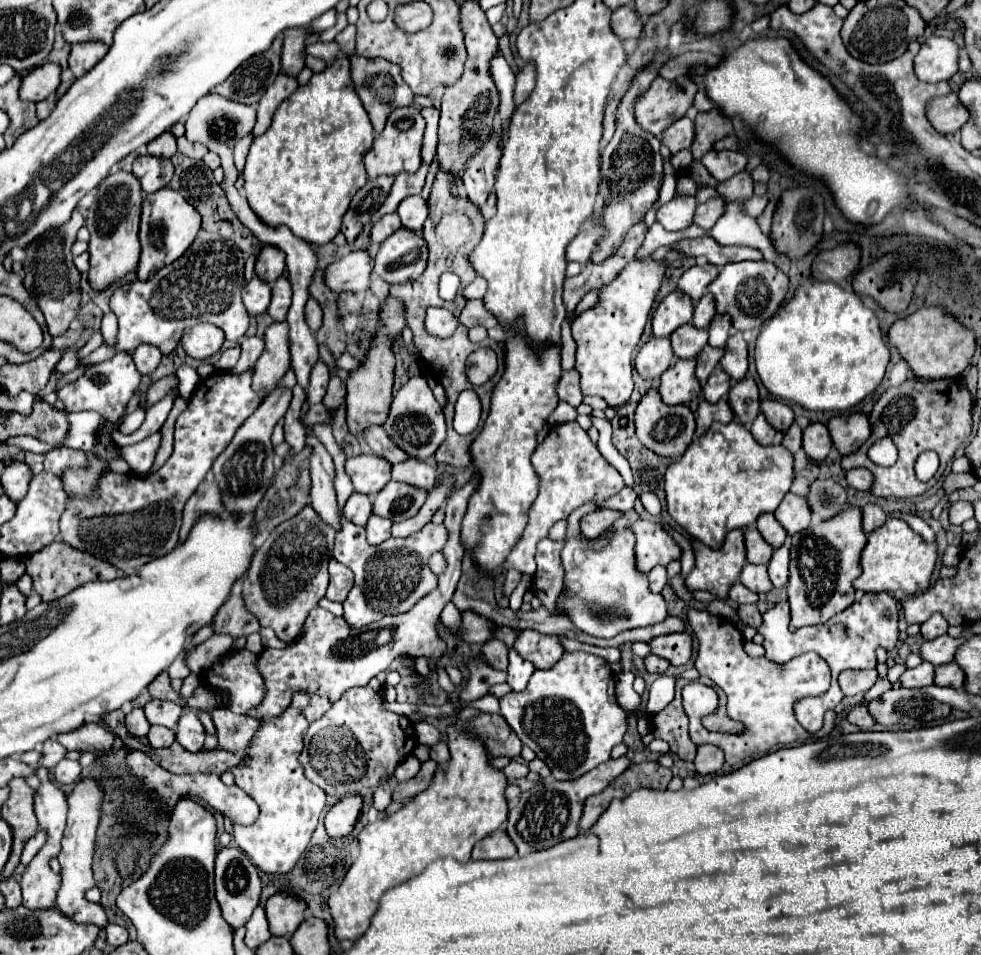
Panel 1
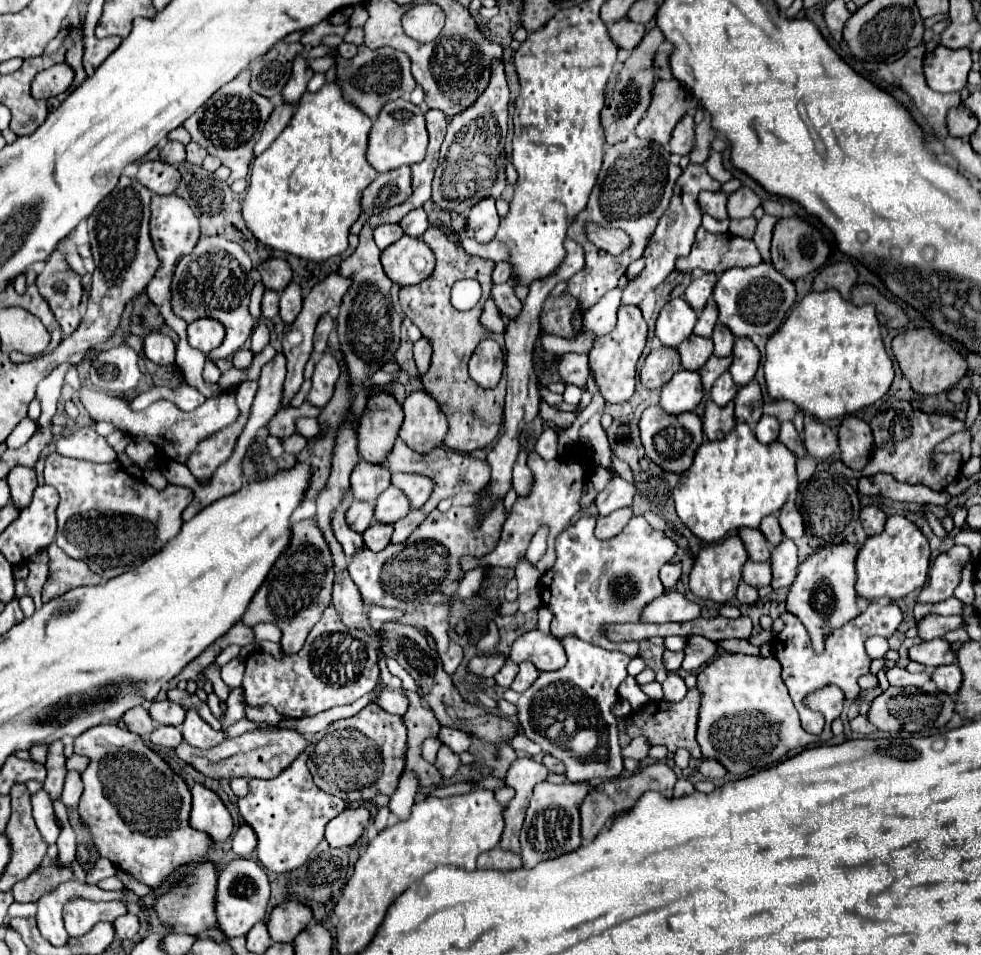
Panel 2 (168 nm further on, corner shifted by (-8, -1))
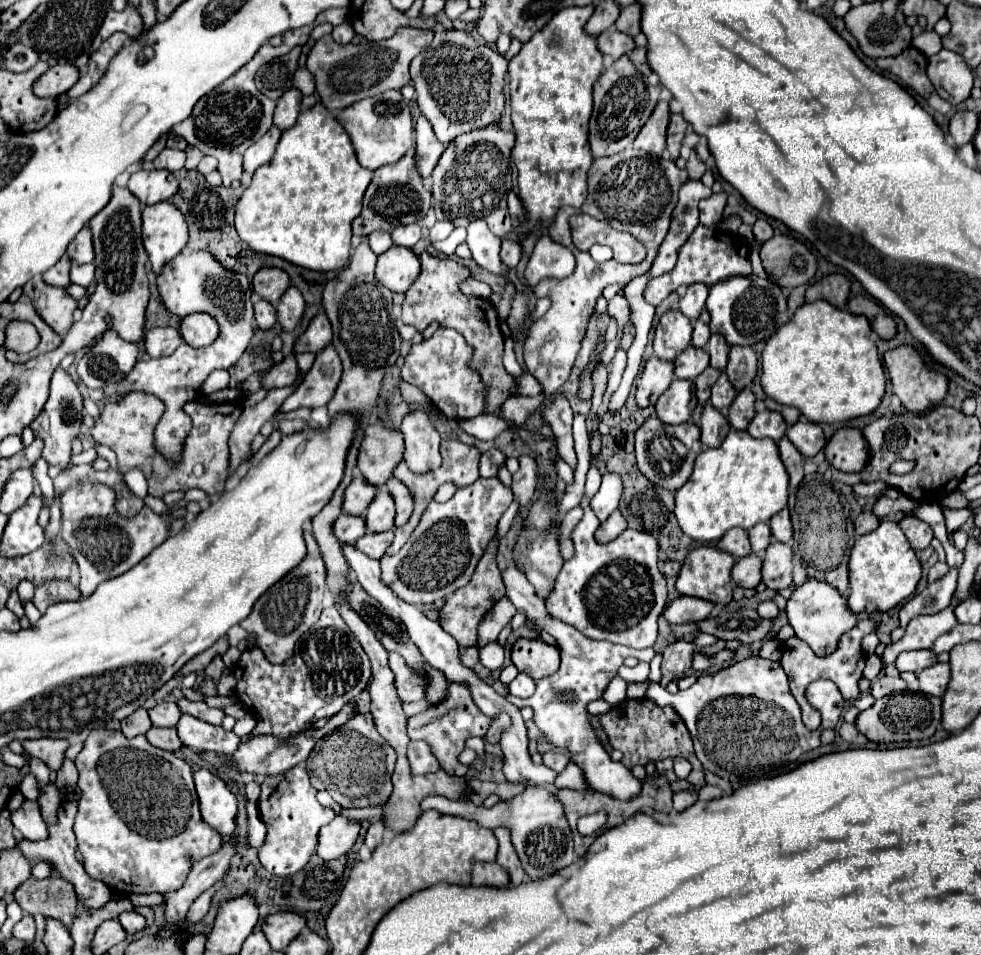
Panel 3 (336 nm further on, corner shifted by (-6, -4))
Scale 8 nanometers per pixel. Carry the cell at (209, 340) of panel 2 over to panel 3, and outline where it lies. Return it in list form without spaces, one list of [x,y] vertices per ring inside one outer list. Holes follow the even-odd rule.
[[[194,312],[194,314],[182,318],[180,332],[182,332],[182,338],[186,344],[190,344],[194,348],[202,348],[202,346],[212,344],[218,338],[218,324],[210,314]]]

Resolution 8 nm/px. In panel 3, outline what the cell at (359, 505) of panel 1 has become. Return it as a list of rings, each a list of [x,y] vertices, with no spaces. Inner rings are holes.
[[[340,514],[334,522],[334,536],[338,538],[340,544],[354,544],[360,536],[366,534],[364,528],[364,518],[360,516],[350,516],[350,514]]]

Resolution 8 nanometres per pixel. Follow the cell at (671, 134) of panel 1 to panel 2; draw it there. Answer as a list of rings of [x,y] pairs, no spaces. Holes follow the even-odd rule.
[[[686,115],[672,131],[670,151],[674,155],[688,155],[694,147],[694,117]]]

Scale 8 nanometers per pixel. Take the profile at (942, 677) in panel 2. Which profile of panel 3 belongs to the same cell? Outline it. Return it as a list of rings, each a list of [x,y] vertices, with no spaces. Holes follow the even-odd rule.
[[[934,664],[916,674],[920,680],[920,690],[930,696],[942,696],[950,682],[950,664]]]

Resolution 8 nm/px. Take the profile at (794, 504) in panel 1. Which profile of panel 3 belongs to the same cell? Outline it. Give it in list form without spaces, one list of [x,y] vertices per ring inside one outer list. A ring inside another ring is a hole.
[[[784,508],[784,510],[780,510],[778,514],[772,516],[770,530],[772,530],[772,536],[778,542],[790,542],[790,538],[792,538],[792,522],[790,522],[788,508]]]

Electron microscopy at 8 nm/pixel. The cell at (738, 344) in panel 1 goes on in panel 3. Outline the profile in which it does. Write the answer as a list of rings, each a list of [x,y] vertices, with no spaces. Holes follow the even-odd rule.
[[[732,346],[726,374],[734,390],[744,390],[756,376],[756,352],[752,346]]]

